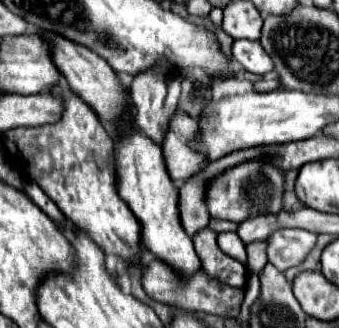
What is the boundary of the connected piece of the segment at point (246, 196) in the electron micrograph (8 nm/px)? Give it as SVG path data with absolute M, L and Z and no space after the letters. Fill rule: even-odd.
M253 160L229 168L219 178L215 178L207 190L207 206L213 218L231 220L241 224L249 216L263 212L279 212L283 198L283 174L277 166L265 164L263 160Z

